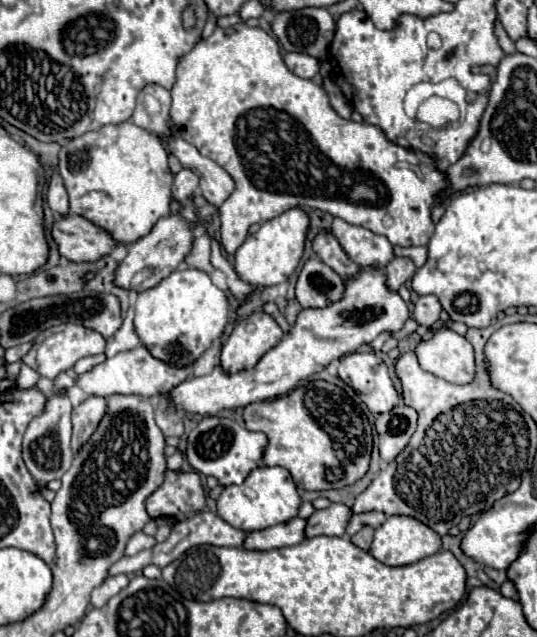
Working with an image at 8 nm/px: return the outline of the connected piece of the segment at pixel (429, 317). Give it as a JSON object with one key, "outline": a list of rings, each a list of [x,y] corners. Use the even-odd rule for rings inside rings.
{"outline":[[[419,296],[419,300],[415,302],[415,310],[413,310],[413,318],[419,326],[431,326],[439,320],[441,314],[441,304],[437,300],[437,296]]]}

